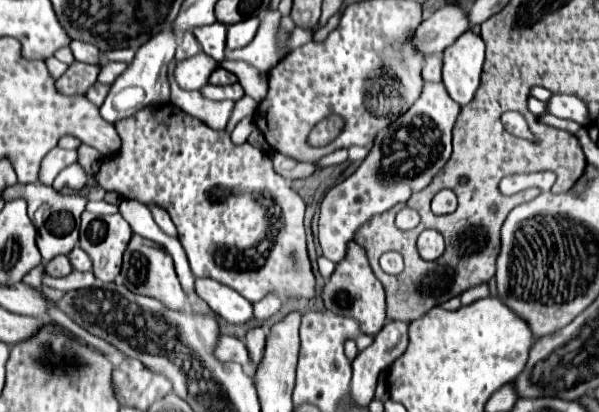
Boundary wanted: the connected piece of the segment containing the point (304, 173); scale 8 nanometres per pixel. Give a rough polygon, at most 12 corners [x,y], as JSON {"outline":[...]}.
{"outline":[[281,153],[273,165],[287,181],[311,177],[319,167],[305,165]]}

